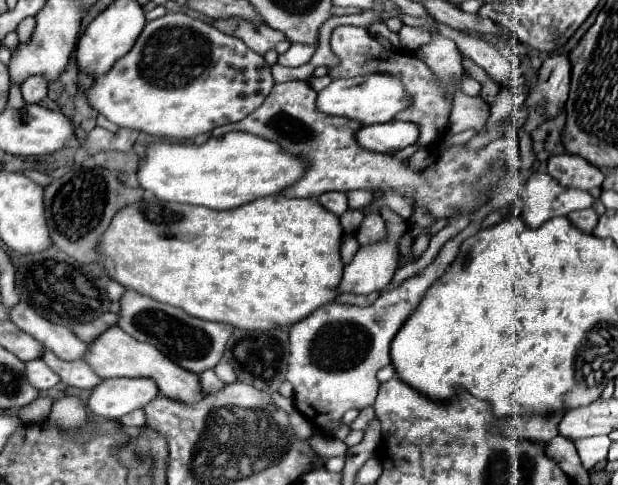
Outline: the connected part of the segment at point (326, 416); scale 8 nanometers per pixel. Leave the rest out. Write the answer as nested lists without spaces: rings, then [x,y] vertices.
[[[469,223],[461,233],[451,237],[437,253],[431,265],[421,273],[409,277],[395,289],[383,291],[377,301],[369,307],[329,303],[313,311],[301,323],[291,325],[291,355],[287,379],[293,385],[295,407],[311,417],[325,433],[333,433],[341,423],[341,417],[349,409],[361,409],[373,405],[379,391],[375,373],[391,363],[391,341],[407,315],[417,307],[423,293],[435,283],[445,267],[455,259],[463,239],[471,237],[481,229],[481,223]]]

